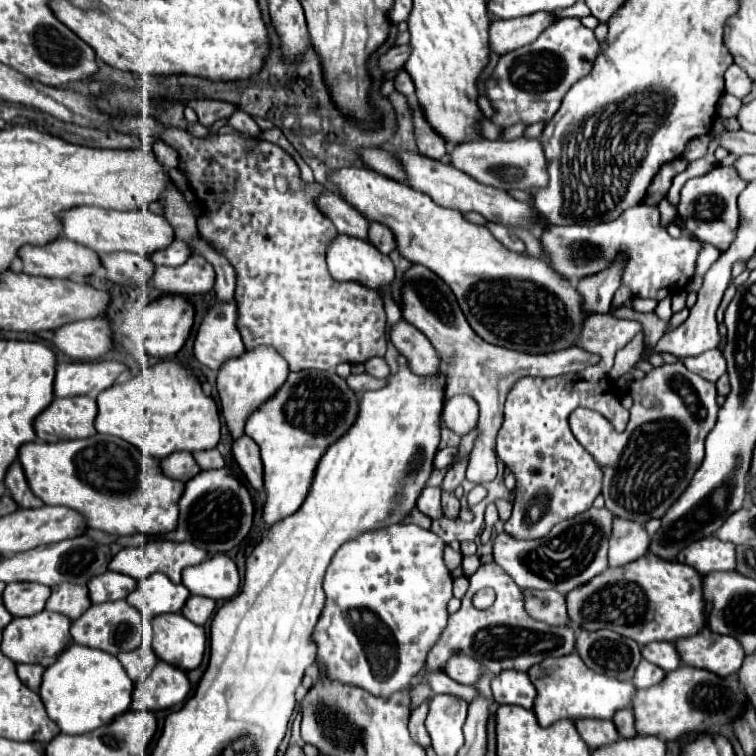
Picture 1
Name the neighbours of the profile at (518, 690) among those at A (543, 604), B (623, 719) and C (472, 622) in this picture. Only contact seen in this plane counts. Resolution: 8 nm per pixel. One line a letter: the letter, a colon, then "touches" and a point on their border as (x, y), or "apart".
A: apart
B: apart
C: touches (510, 669)

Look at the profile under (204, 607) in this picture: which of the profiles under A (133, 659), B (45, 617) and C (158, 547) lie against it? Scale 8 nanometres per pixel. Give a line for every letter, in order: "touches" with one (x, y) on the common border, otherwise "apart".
A: apart
B: apart
C: apart

